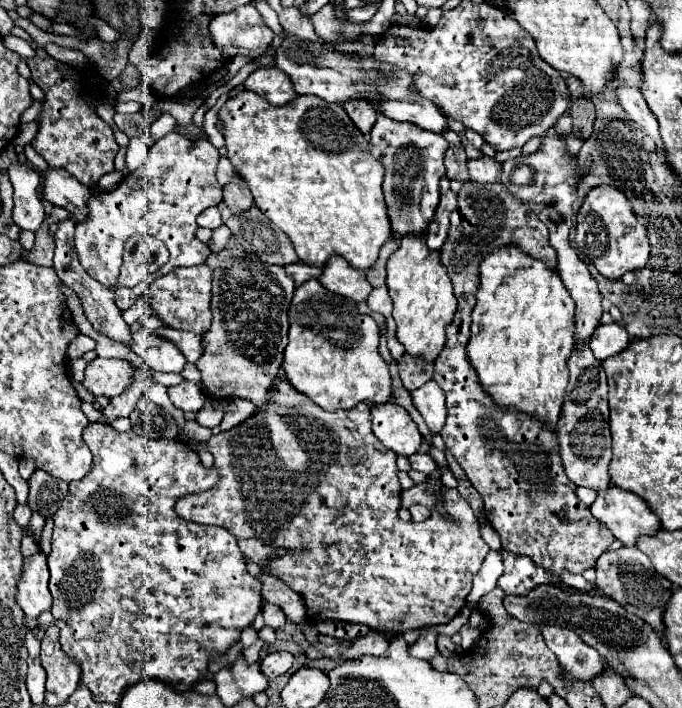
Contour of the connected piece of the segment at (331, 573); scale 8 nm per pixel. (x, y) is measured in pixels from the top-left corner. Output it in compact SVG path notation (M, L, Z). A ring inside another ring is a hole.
M283 374L275 376L273 384L269 386L269 402L265 406L265 410L257 410L253 416L249 416L245 422L237 424L235 428L227 430L227 432L219 432L217 436L211 436L207 440L209 452L215 458L215 468L219 470L219 482L205 490L205 492L197 492L197 494L187 494L183 498L177 500L175 504L175 512L189 520L189 522L199 522L199 524L215 524L215 526L223 526L227 528L233 536L237 536L239 540L239 548L245 554L245 558L255 560L255 562L263 562L269 572L277 578L281 578L291 590L295 590L297 594L303 596L305 606L307 606L307 618L311 620L345 620L345 622L355 622L355 624L367 624L369 628L377 630L377 632L407 632L413 628L427 628L427 626L437 626L437 624L447 624L463 606L465 606L465 598L471 590L471 580L473 576L479 572L489 546L485 544L485 540L481 538L479 532L479 522L471 510L471 506L453 494L447 494L447 486L441 484L443 492L441 492L441 500L443 496L447 496L447 508L449 508L449 518L445 518L443 514L439 514L436 510L431 512L431 516L419 524L415 522L401 522L397 516L399 510L399 496L401 496L401 486L399 486L397 454L393 450L387 450L373 434L371 430L371 410L367 402L359 402L355 408L349 410L323 410L317 404L313 404L309 398L305 398L299 390L295 390L287 378L283 378ZM351 450L357 450L357 456L351 456ZM277 546L289 548L291 552L281 558L275 554Z

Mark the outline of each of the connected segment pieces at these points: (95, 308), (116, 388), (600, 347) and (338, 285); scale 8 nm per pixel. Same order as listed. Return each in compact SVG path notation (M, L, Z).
M63 220L63 222L59 222L57 226L59 226L59 228L57 228L57 232L55 232L55 264L53 264L57 276L61 278L61 282L63 282L65 286L69 286L71 290L75 290L75 294L79 296L81 306L83 306L83 310L85 310L85 316L89 318L89 322L93 324L93 328L95 328L99 334L103 334L103 336L107 336L107 338L111 338L111 340L127 346L127 344L131 342L131 332L129 332L129 326L125 324L125 320L121 318L121 310L119 310L117 304L115 304L115 288L103 286L101 282L93 280L93 278L81 268L81 264L79 264L79 260L77 260L77 254L75 254L75 246L73 246L73 234L75 234L75 224L73 224L73 220Z
M95 358L85 368L83 386L93 396L119 396L131 382L131 364L117 358Z
M611 322L611 324L599 324L595 328L589 346L591 346L595 358L605 360L605 358L615 356L621 350L625 350L629 346L629 342L631 342L631 338L629 338L625 326Z
M339 256L327 262L319 282L333 294L351 298L353 302L365 302L371 292L371 284L367 282L365 272L351 268L351 264L347 264L345 258L339 258Z

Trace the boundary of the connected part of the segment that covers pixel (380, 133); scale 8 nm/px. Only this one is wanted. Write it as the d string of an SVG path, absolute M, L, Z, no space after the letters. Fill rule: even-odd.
M377 114L377 122L371 130L371 154L379 158L385 166L385 202L389 208L393 236L403 234L423 234L433 218L439 204L439 180L445 176L445 166L435 160L435 150L431 144L431 134L423 132L425 138L419 142L417 132L423 132L411 122L397 122L385 114ZM431 144L431 148L429 148Z

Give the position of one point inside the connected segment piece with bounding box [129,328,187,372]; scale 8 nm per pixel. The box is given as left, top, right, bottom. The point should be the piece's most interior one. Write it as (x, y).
(161, 355)

